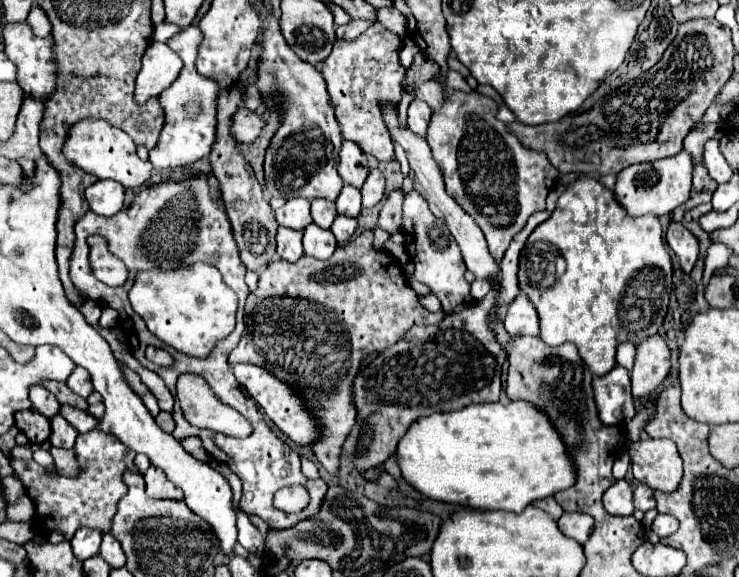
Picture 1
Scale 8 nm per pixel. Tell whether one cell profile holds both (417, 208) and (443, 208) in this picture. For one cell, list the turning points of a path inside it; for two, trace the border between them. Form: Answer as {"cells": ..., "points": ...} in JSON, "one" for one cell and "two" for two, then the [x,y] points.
{"cells":"two","points":[[415,189],[427,200],[431,212],[449,227],[453,238],[459,245],[468,270]]}

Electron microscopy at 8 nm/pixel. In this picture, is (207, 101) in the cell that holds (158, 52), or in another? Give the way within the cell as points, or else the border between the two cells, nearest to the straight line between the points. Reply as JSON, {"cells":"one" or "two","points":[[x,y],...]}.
{"cells":"two","points":[[158,97],[165,88],[173,84],[176,77],[179,76],[180,69],[183,67],[179,55],[176,55],[176,52],[173,52],[166,43]]}

